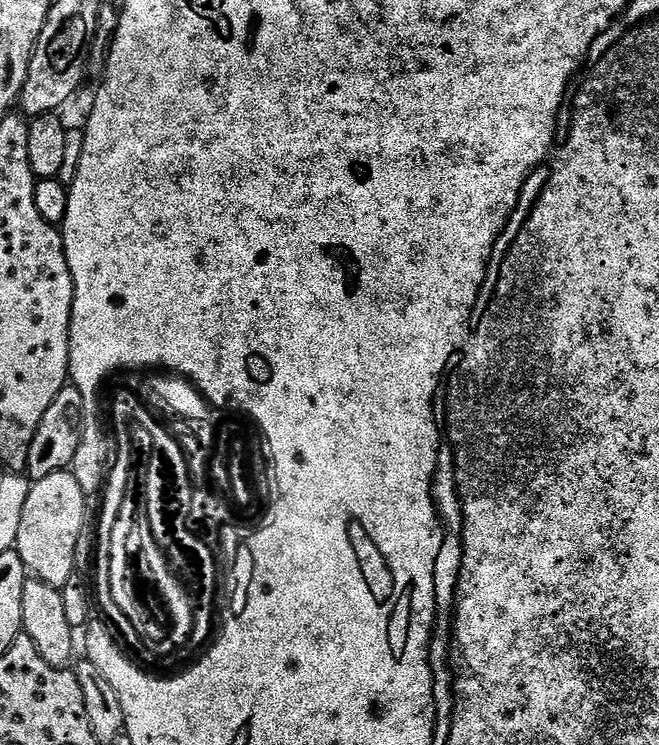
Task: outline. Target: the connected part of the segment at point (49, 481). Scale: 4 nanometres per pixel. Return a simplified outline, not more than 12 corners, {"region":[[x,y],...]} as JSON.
{"region":[[72,470],[29,487],[14,545],[35,579],[77,575],[85,485]]}

